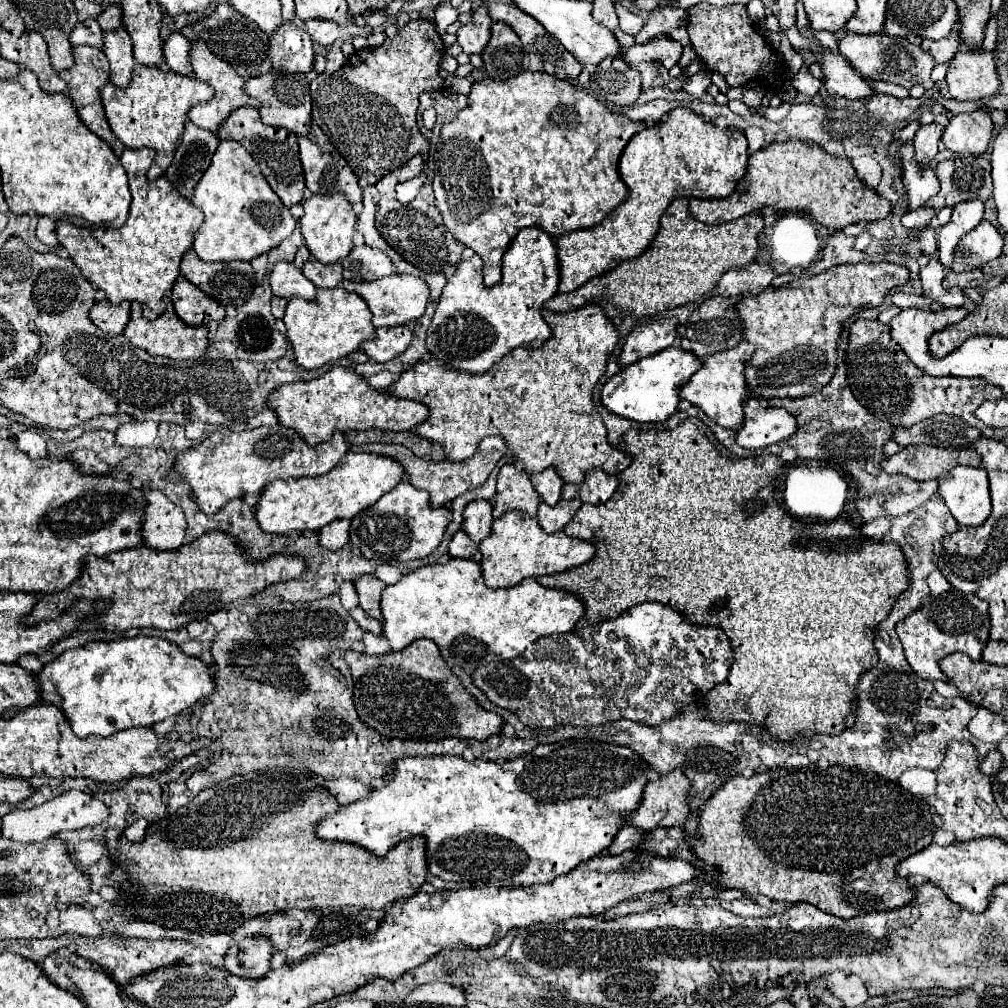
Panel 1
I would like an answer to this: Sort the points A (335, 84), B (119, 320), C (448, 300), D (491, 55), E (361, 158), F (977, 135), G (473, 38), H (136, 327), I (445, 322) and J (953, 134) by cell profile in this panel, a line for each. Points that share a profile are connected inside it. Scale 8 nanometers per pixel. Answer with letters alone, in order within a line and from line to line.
A E
B
C I
D
F J
G
H

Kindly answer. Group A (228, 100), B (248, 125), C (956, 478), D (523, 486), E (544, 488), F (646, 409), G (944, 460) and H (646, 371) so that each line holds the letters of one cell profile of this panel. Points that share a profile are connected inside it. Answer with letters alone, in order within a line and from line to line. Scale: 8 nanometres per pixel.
A
B
C
D
E
F H
G

